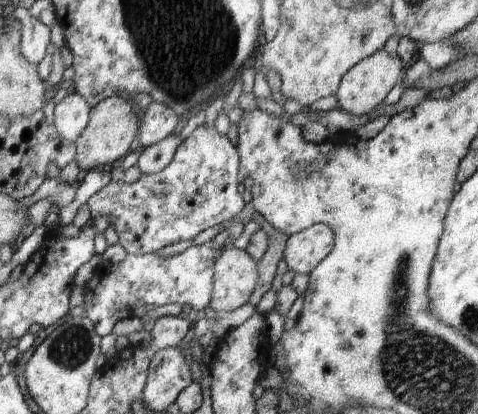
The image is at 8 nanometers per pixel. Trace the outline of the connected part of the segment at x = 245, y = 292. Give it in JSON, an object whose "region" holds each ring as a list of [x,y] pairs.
{"region":[[[221,249],[215,261],[211,307],[217,313],[232,312],[243,307],[249,301],[257,283],[257,261],[245,250]]]}

